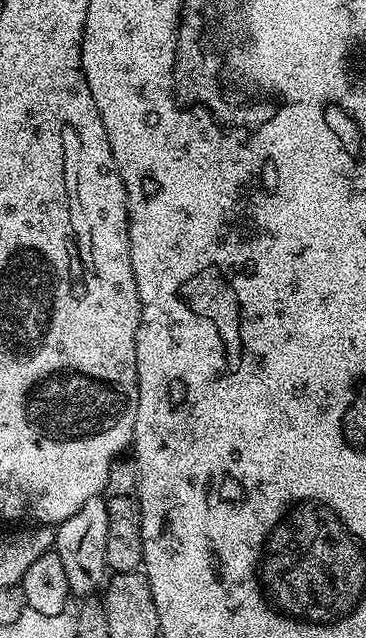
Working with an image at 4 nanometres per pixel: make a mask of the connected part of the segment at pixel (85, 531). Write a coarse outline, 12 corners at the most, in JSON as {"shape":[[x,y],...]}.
{"shape":[[106,498],[85,501],[55,527],[53,553],[72,596],[109,575]]}

